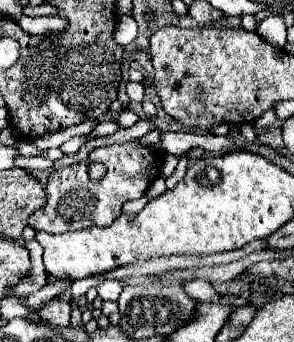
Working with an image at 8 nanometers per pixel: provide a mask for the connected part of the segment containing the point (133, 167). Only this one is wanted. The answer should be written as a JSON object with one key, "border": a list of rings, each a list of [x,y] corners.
{"border":[[[138,141],[96,147],[88,153],[88,159],[104,165],[106,173],[98,181],[92,181],[88,173],[88,163],[74,163],[70,167],[54,171],[46,183],[46,205],[28,217],[30,227],[46,233],[66,233],[88,227],[112,225],[112,221],[118,219],[122,205],[126,201],[140,199],[146,193],[148,185],[162,173],[164,165],[162,153]]]}

